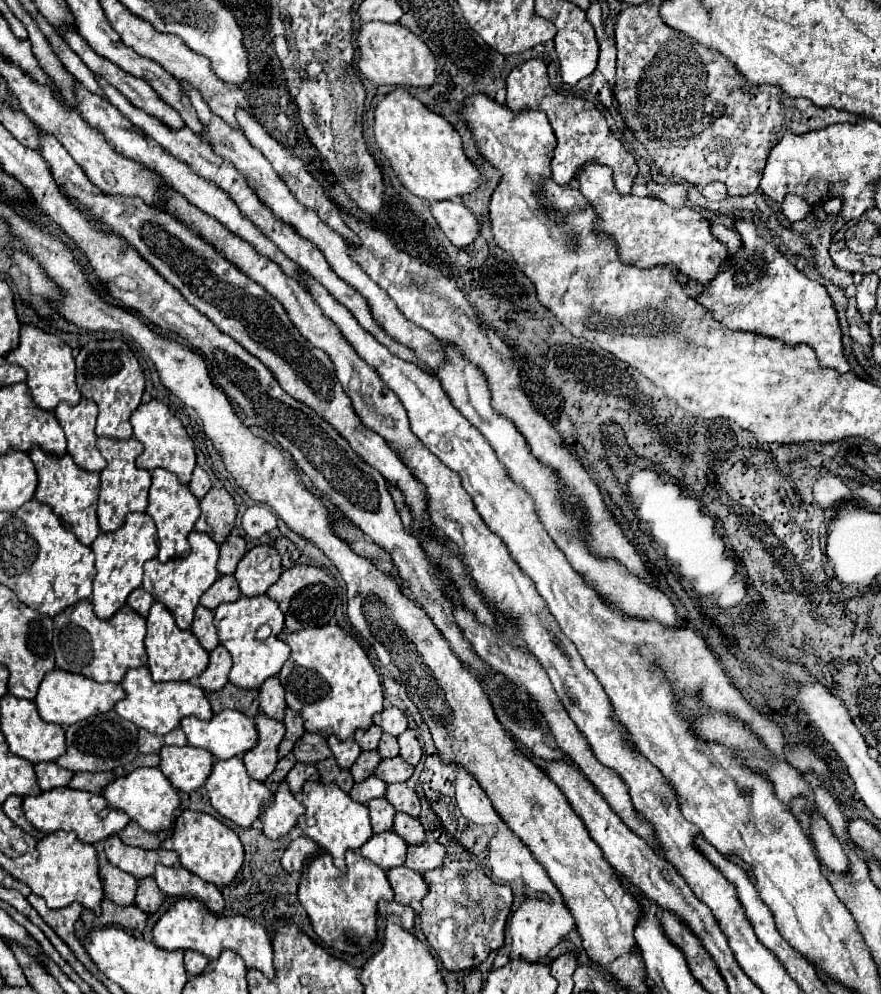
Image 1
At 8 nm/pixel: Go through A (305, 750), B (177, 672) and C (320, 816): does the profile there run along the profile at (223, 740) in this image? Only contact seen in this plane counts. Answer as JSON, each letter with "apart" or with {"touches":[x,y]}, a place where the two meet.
{"A":"apart","B":"apart","C":"apart"}

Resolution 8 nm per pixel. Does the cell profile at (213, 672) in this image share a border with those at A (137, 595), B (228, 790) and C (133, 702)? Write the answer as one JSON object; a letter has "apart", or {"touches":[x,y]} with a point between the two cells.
{"A":"apart","B":"apart","C":{"touches":[200,687]}}

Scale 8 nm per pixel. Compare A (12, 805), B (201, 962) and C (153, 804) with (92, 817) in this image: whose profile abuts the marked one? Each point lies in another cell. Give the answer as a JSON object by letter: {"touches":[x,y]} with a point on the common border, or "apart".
{"A":{"touches":[28,818]},"B":"apart","C":{"touches":[115,808]}}

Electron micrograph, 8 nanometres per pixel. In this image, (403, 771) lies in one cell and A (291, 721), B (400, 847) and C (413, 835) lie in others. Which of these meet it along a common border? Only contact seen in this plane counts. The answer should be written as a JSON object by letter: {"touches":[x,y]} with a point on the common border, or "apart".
{"A":"apart","B":"apart","C":"apart"}

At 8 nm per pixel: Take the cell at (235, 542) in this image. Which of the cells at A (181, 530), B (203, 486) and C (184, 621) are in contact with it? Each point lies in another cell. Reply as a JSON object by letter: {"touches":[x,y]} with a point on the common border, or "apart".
{"A":"apart","B":"apart","C":{"touches":[217,561]}}

